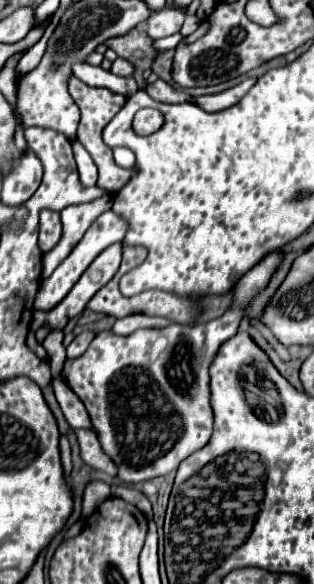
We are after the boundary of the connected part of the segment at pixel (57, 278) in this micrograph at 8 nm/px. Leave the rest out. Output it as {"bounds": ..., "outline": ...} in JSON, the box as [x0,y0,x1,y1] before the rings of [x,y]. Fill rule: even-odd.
{"bounds":[35,210,127,310],"outline":[[[111,210],[105,212],[105,214],[101,214],[97,218],[97,222],[85,232],[85,236],[81,238],[81,242],[71,250],[71,254],[55,268],[55,272],[47,280],[41,282],[37,298],[35,298],[35,308],[43,308],[45,310],[45,308],[53,308],[55,304],[59,304],[67,296],[67,292],[75,286],[75,282],[79,280],[79,276],[87,270],[87,266],[95,260],[95,256],[99,256],[107,246],[111,246],[111,244],[115,244],[117,240],[123,238],[123,234],[125,234],[123,230],[125,228],[127,228],[127,224],[123,220],[119,220],[119,216],[115,216]]]}

